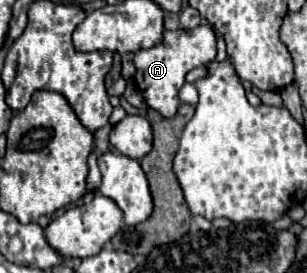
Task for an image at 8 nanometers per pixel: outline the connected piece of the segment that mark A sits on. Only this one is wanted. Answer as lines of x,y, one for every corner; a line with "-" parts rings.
200,24
190,32
188,30
166,30
158,46
136,52
134,82
152,110
160,112
164,118
172,118
180,106
178,90
186,82
186,74
198,66
208,66
214,60
214,56
216,56
216,34
212,26

